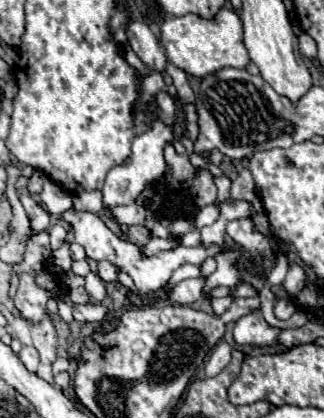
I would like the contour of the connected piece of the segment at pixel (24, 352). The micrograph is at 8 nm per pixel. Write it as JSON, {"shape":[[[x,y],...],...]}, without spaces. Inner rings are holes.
{"shape":[[[22,346],[18,358],[22,360],[22,364],[30,370],[30,372],[36,372],[38,364],[40,364],[38,350],[32,348],[32,346]]]}

